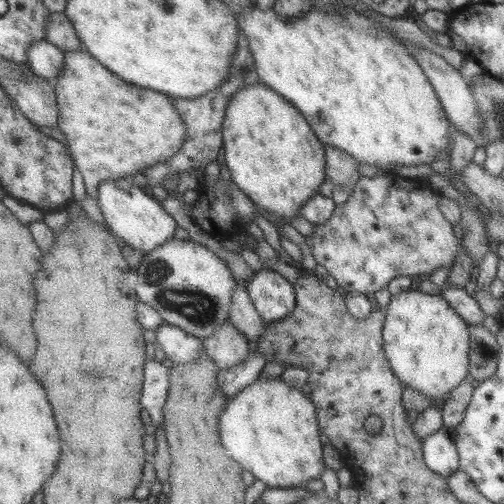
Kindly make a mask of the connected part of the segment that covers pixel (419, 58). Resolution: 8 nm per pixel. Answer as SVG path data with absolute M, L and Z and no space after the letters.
M422 47L415 49L413 57L436 92L448 122L455 127L456 132L463 132L463 134L472 139L477 147L481 146L485 148L487 142L479 134L481 118L477 114L477 104L475 104L475 100L471 94L471 84L463 78L459 70L453 68L441 56L430 52L428 49L423 49Z

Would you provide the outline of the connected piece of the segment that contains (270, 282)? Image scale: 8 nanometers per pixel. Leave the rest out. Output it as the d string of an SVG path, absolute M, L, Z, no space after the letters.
M261 269L246 285L255 311L265 324L290 315L294 308L293 285L277 272Z

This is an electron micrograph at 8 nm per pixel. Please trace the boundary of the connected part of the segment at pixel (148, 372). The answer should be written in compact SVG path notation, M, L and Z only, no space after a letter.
M154 359L146 360L143 365L143 390L141 390L139 402L141 402L141 408L149 414L151 424L155 429L163 424L162 408L169 390L168 370L169 368L163 366L161 361L158 362Z

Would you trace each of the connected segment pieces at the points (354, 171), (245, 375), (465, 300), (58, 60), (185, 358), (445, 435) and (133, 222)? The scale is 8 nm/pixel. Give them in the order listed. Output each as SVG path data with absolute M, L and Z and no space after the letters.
M324 145L325 152L325 177L329 179L333 187L345 187L353 192L353 187L357 183L357 179L361 176L359 174L359 162L345 151L339 150L331 145Z
M253 345L243 361L223 370L218 370L217 387L221 389L221 393L225 393L227 399L233 398L233 395L258 379L258 375L262 372L265 364L267 364L267 360Z
M443 285L440 288L440 296L453 308L453 311L467 326L481 325L485 314L479 308L478 303L467 294L463 287L455 285Z
M45 40L33 42L27 47L27 62L25 62L31 73L52 81L65 65L65 56L62 50L59 50L53 44Z
M165 322L156 330L155 336L157 346L174 364L189 364L204 350L202 339Z
M442 425L421 441L423 463L442 477L449 477L458 469L458 452L450 428Z
M121 177L99 183L97 192L96 204L106 225L111 233L122 238L127 246L139 250L144 255L173 238L177 224L171 215L161 209L159 197L153 196L147 189L129 184Z

